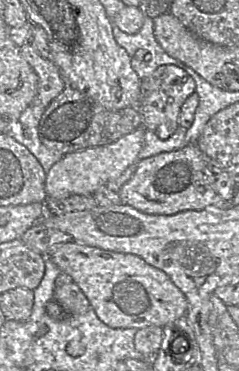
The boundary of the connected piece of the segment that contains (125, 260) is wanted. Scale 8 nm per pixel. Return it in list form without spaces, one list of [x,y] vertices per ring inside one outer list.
[[[70,241],[53,246],[46,258],[56,264],[61,273],[74,280],[97,316],[109,327],[164,327],[186,315],[188,301],[184,293],[164,271],[135,254],[114,252]]]

